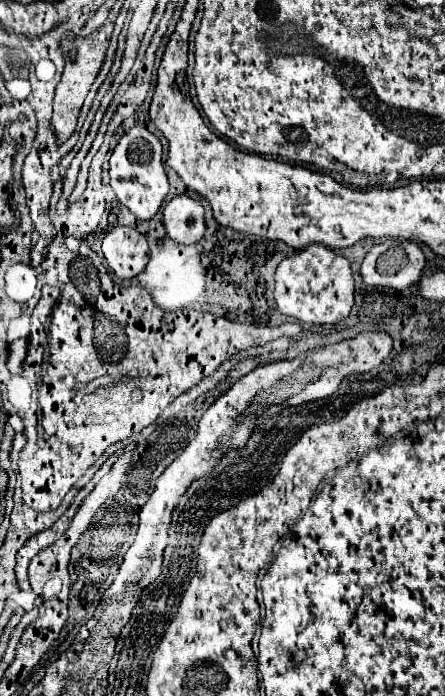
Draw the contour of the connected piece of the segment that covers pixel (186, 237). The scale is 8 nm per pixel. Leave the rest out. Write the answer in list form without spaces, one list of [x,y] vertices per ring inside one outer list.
[[[185,194],[175,196],[163,210],[163,226],[175,242],[199,242],[205,232],[205,210]]]

